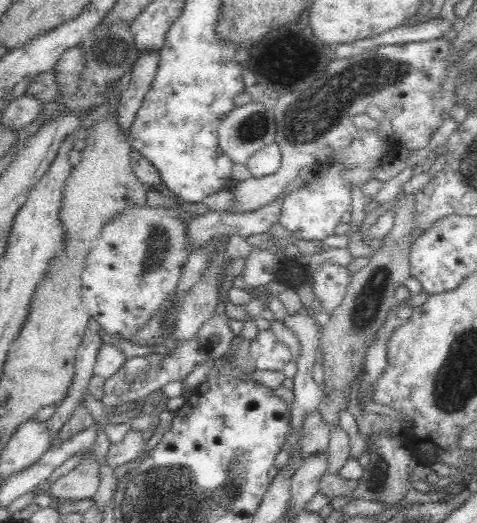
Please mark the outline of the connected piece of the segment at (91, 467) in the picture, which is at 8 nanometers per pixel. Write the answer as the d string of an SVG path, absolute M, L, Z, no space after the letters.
M95 457L82 459L76 467L50 484L49 494L62 502L75 502L94 497L100 483L98 467Z

